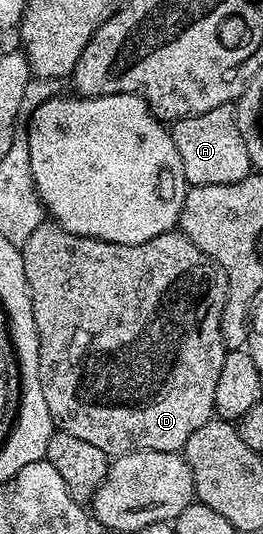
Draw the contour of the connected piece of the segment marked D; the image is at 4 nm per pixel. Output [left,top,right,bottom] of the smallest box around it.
[19,220,229,456]

